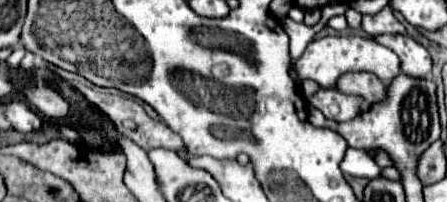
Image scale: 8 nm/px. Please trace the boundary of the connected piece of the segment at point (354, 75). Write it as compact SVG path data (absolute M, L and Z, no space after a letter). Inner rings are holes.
M346 72L338 78L336 90L342 94L354 94L364 100L364 108L372 108L386 100L388 82L382 82L372 72Z

